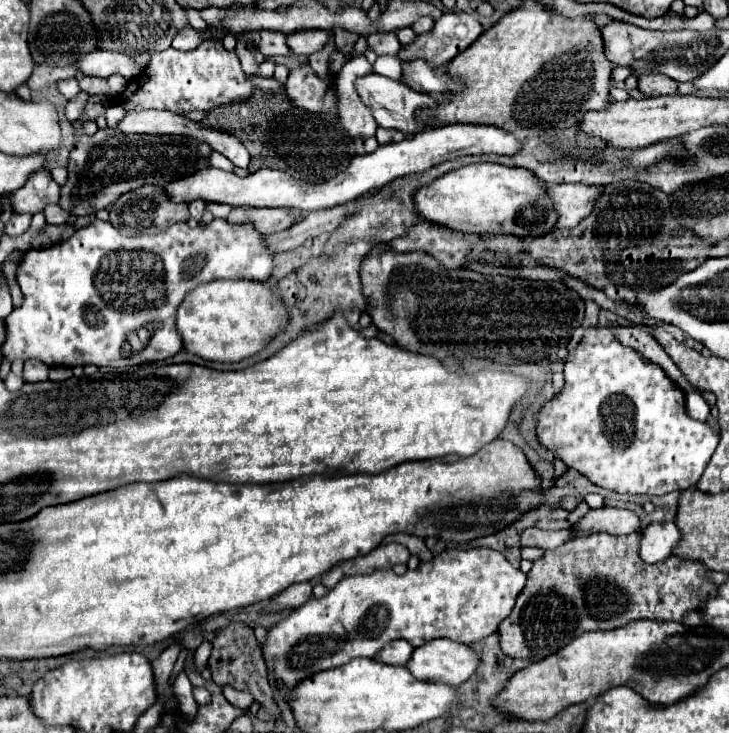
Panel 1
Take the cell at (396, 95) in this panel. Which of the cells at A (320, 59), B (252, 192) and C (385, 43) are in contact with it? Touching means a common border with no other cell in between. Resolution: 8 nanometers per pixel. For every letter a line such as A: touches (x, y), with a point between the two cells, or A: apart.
A: apart
B: touches (420, 130)
C: apart

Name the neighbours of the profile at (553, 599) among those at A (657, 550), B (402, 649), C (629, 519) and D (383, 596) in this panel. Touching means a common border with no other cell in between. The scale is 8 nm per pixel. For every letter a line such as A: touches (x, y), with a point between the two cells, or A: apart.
A: touches (642, 559)
B: apart
C: touches (607, 533)
D: touches (514, 603)

